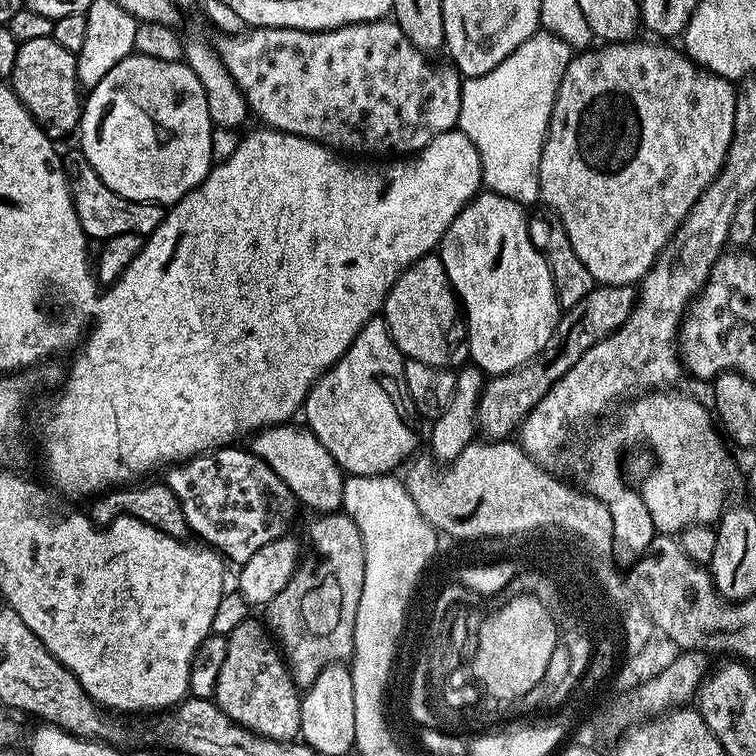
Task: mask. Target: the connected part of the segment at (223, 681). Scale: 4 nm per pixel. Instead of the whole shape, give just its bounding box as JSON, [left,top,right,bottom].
[214,618,301,742]

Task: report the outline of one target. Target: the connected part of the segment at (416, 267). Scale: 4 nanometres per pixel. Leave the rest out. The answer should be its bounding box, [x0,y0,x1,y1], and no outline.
[382,254,469,370]

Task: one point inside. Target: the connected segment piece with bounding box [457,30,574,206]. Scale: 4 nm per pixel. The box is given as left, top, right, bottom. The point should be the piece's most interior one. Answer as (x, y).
(505, 112)

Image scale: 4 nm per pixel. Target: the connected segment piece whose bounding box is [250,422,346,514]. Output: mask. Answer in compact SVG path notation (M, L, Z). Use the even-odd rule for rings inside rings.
M285 422L261 429L251 439L250 450L278 474L303 507L318 514L337 512L343 507L345 475L312 430L296 423Z

